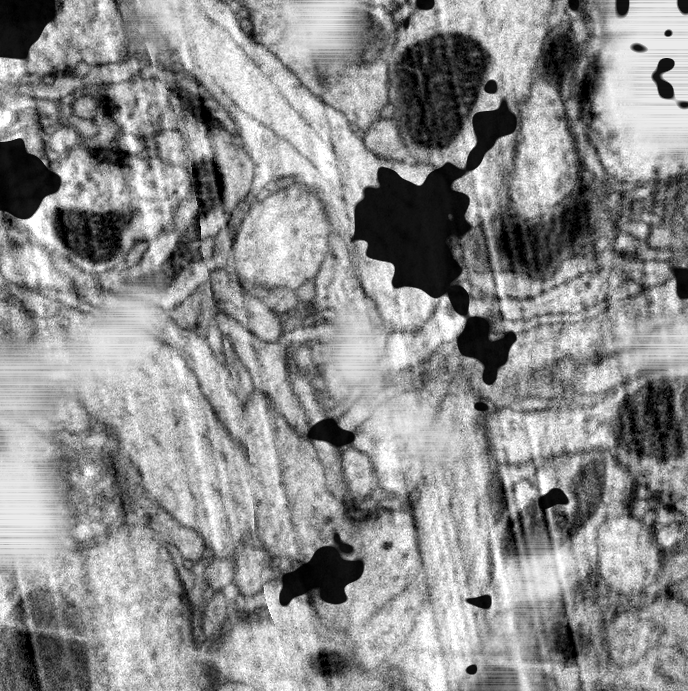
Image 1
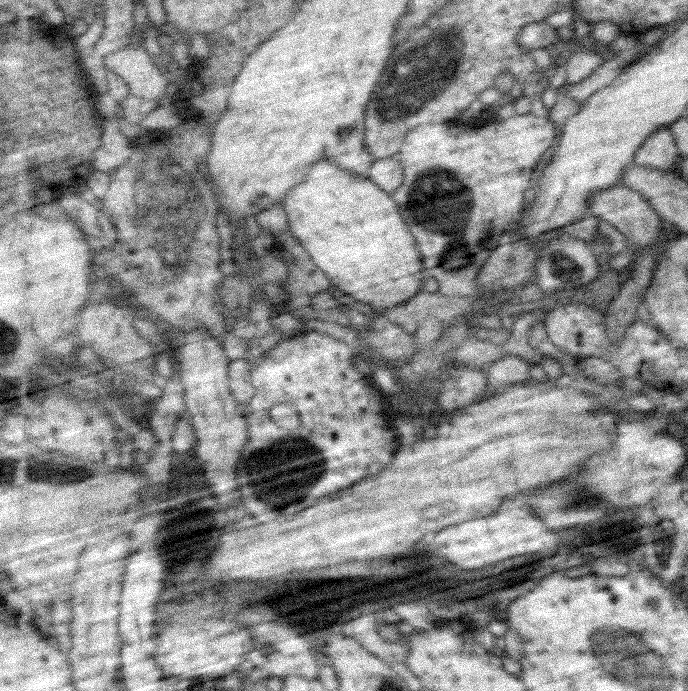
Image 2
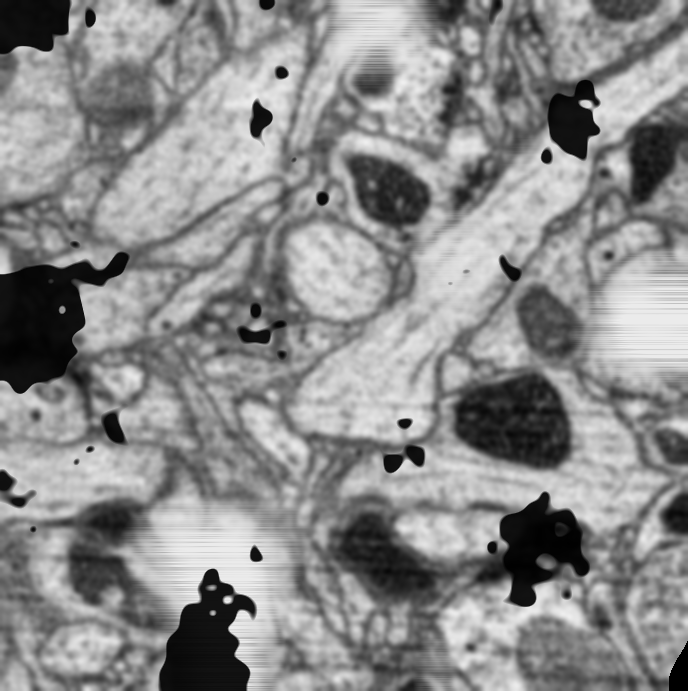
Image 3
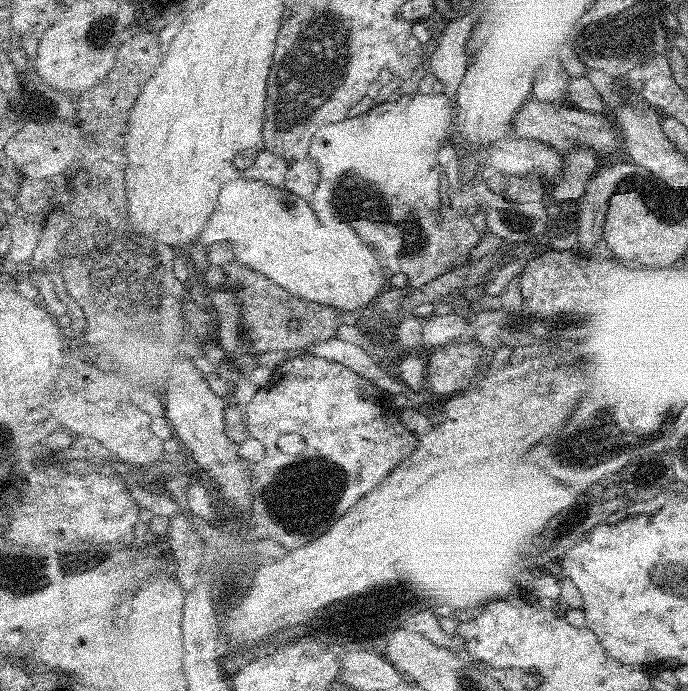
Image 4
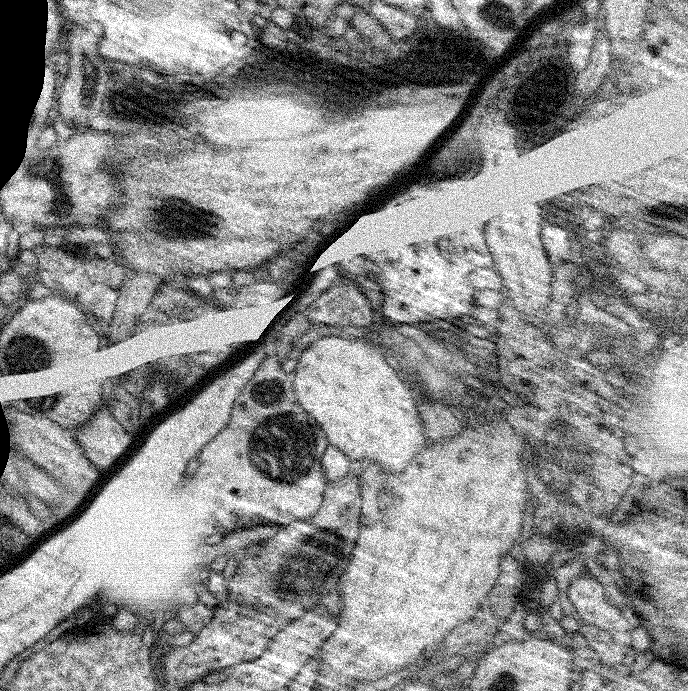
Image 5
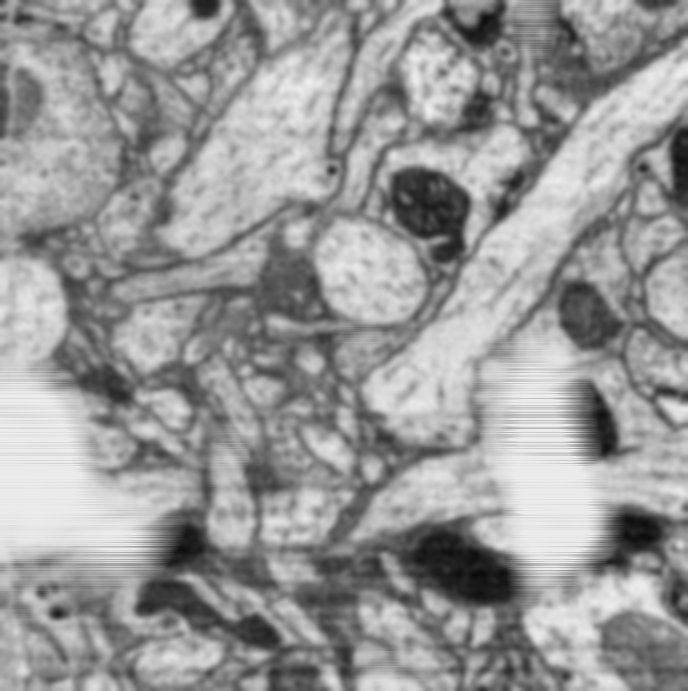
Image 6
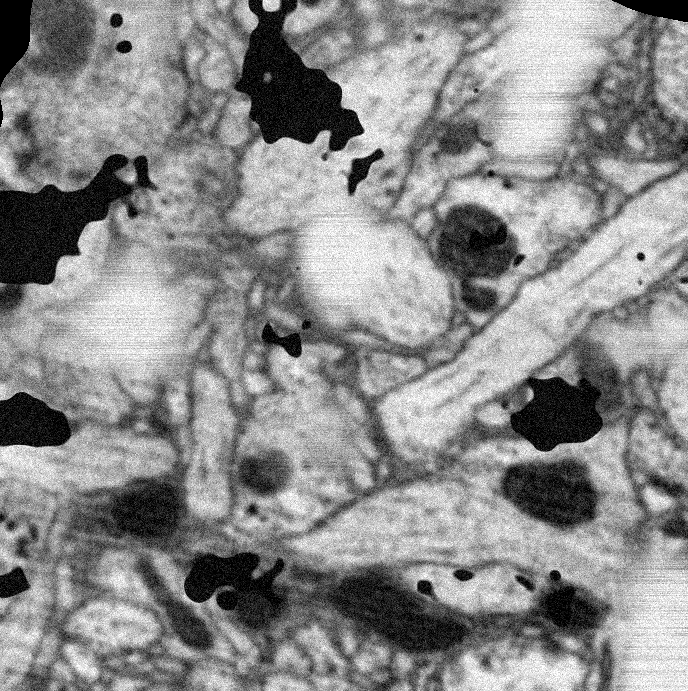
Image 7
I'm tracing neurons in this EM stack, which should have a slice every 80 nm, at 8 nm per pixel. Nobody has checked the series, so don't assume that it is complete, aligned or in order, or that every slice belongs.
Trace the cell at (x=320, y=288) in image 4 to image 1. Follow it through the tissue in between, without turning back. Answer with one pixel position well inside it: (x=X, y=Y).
(x=282, y=242)

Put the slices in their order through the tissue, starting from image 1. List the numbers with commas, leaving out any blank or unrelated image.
1, 3, 6, 7, 5, 2, 4

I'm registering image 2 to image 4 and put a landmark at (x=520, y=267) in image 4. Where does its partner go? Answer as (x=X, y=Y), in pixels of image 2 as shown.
(x=551, y=308)

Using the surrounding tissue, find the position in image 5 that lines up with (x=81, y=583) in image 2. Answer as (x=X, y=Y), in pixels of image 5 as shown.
(x=640, y=38)

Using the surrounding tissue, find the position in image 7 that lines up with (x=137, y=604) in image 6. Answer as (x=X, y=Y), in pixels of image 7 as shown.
(x=97, y=563)

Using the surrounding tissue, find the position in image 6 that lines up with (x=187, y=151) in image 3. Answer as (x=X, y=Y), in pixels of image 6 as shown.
(x=225, y=171)

